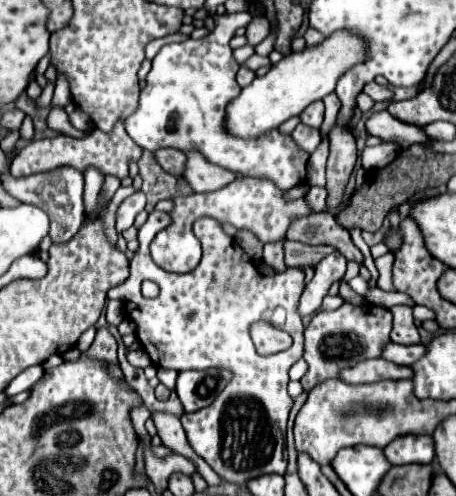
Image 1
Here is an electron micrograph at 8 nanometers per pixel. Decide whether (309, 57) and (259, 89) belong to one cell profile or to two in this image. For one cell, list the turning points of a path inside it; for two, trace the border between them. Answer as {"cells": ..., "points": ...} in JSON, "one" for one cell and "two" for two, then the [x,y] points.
{"cells":"one","points":[[289,84]]}

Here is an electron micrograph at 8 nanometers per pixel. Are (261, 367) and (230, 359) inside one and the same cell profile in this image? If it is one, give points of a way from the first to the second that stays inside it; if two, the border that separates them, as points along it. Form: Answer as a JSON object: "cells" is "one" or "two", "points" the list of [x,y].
{"cells":"one","points":[[246,354]]}

